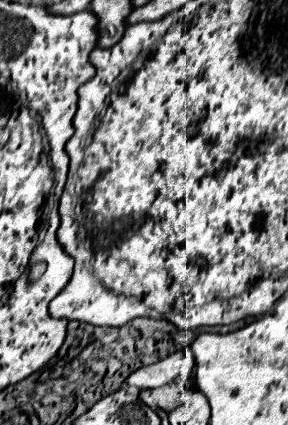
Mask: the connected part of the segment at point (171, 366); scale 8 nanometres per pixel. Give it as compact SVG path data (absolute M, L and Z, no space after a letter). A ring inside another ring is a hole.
M176 351L170 357L164 357L148 367L136 369L130 373L128 381L124 383L130 389L146 389L146 387L160 387L170 383L174 377L184 376L190 379L194 372L195 359L192 351Z

